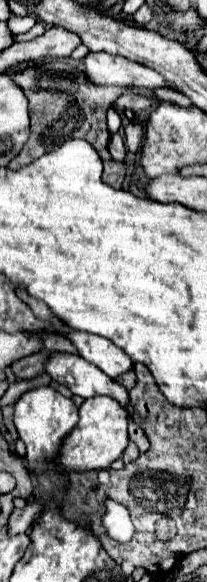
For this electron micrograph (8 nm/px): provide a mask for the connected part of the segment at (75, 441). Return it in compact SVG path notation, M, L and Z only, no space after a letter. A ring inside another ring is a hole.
M92 397L82 403L78 415L78 425L68 433L68 437L64 437L54 463L64 473L110 467L110 463L118 459L128 445L128 411L110 397Z

